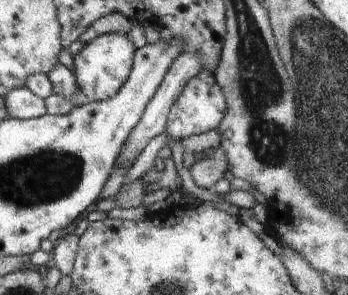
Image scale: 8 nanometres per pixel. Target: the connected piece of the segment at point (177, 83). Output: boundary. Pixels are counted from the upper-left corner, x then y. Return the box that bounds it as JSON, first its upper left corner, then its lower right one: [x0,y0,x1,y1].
[118,52,203,169]

